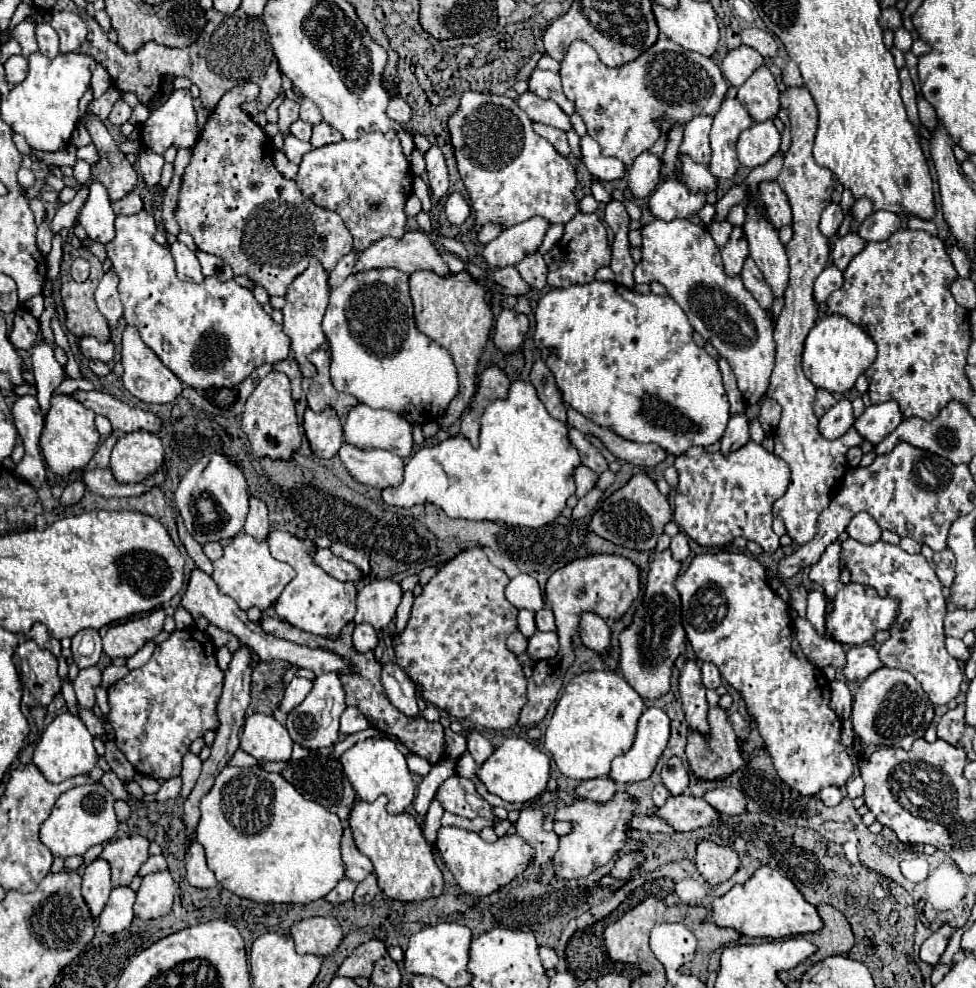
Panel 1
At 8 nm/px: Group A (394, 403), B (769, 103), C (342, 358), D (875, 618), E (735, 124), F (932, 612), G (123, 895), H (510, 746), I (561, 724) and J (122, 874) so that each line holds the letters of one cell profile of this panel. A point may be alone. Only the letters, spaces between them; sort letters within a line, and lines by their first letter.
A C
B
D
E
F
G
H
I
J

